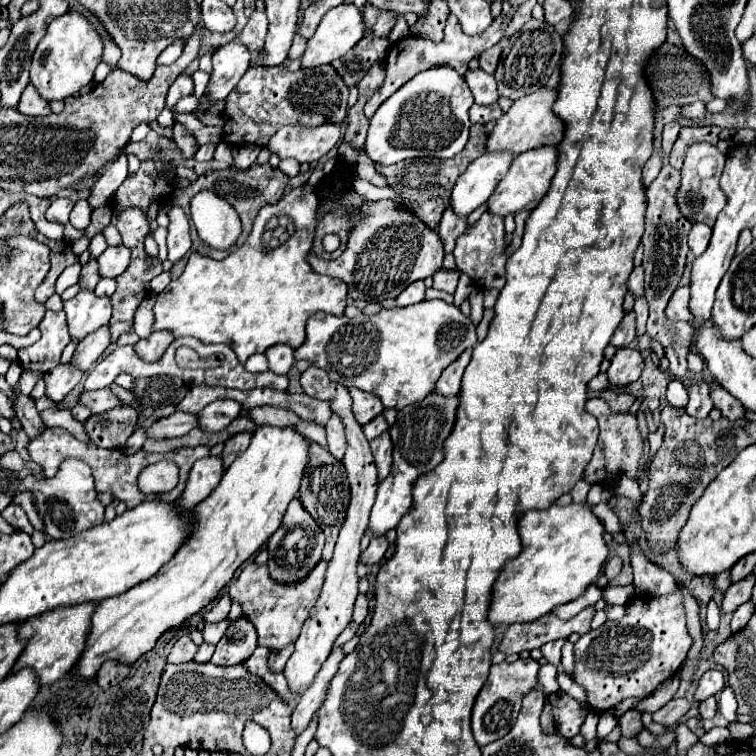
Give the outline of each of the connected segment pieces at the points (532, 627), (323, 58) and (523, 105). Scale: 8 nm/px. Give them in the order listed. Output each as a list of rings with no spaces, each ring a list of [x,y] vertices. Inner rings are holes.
[[[587,607],[569,621],[561,621],[557,615],[551,613],[549,617],[541,617],[539,621],[533,621],[533,623],[509,625],[499,643],[499,651],[505,655],[511,655],[511,653],[539,649],[541,645],[555,639],[567,639],[571,633],[585,635],[591,629],[593,613],[595,609]]]
[[[341,3],[331,9],[319,23],[315,35],[307,41],[301,57],[301,67],[313,69],[317,65],[333,63],[343,57],[363,37],[361,13],[353,3]]]
[[[541,87],[531,95],[525,95],[521,99],[517,99],[511,109],[507,113],[503,113],[501,119],[497,119],[495,129],[491,131],[491,135],[487,137],[485,143],[485,151],[499,151],[499,153],[511,153],[511,155],[519,155],[525,153],[529,149],[537,149],[537,147],[545,147],[545,145],[557,145],[563,137],[565,125],[563,121],[551,111],[553,101],[557,99],[557,91],[555,89],[547,89]]]

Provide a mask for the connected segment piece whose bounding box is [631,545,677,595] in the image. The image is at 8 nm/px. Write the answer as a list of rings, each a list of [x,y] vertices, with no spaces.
[[[637,545],[631,547],[631,567],[635,575],[633,585],[639,595],[667,595],[677,589],[673,577],[665,569],[649,563]]]

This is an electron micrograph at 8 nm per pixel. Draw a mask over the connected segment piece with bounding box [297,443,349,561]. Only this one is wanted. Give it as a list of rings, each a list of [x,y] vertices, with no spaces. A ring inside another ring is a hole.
[[[309,443],[309,463],[305,467],[297,497],[299,497],[301,505],[305,507],[305,511],[317,521],[317,525],[325,533],[327,541],[325,541],[325,549],[323,549],[323,559],[329,561],[333,555],[333,547],[335,547],[339,529],[345,521],[345,513],[347,513],[347,505],[349,505],[349,483],[347,483],[347,473],[345,473],[345,467],[341,465],[341,461],[337,461],[325,447],[321,447],[317,443]]]

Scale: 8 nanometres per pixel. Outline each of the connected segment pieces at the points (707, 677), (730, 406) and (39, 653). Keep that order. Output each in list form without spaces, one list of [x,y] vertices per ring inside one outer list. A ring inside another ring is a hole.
[[[711,669],[711,671],[707,671],[707,673],[699,679],[699,685],[697,685],[697,689],[695,689],[695,701],[701,703],[701,701],[705,701],[707,697],[717,695],[723,687],[725,687],[725,677],[723,677],[723,673],[717,671],[717,669]]]
[[[717,387],[717,389],[711,389],[711,399],[715,403],[715,407],[721,411],[721,415],[729,421],[737,421],[741,417],[745,417],[745,409],[743,405],[733,397],[729,395],[723,387]]]
[[[83,603],[83,605],[73,605],[73,607],[63,607],[49,611],[41,617],[29,619],[19,625],[19,639],[25,639],[27,645],[19,659],[13,665],[13,673],[21,671],[23,667],[29,667],[35,671],[37,679],[41,685],[51,685],[59,681],[65,673],[71,671],[71,667],[77,663],[85,649],[85,637],[91,627],[91,613],[95,609],[95,603]]]

